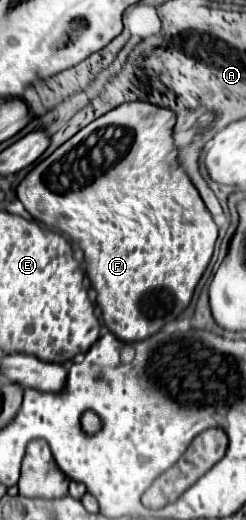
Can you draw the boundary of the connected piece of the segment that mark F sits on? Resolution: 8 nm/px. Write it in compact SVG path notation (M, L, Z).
M134 101L134 103L124 103L112 111L108 111L106 115L94 119L90 125L86 125L84 129L80 129L74 137L70 137L64 145L60 145L50 157L46 157L44 161L40 161L28 175L26 179L18 185L16 193L18 199L24 203L26 211L38 219L40 223L44 223L46 227L58 227L62 233L66 233L70 237L72 243L76 243L82 253L84 259L88 263L88 277L98 293L98 305L102 309L102 319L104 325L122 341L142 341L154 333L158 333L166 323L174 321L188 305L190 299L194 295L194 289L202 277L202 273L206 271L212 253L214 253L214 243L218 239L218 227L212 221L212 215L208 213L206 205L202 203L196 187L192 185L190 177L186 177L186 171L180 167L180 159L178 159L178 149L174 145L172 139L172 129L176 123L176 113L166 109L166 107L158 107L158 105L150 105L146 101Z

